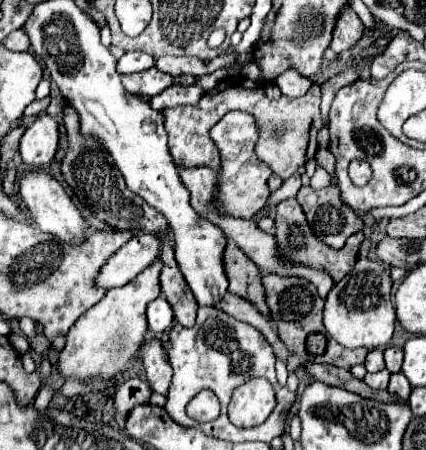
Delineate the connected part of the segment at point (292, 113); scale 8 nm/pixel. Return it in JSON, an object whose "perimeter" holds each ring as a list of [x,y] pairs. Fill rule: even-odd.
{"perimeter":[[[240,77],[240,83],[226,83],[224,91],[204,93],[196,105],[178,105],[164,109],[164,127],[168,133],[168,149],[176,163],[176,167],[194,169],[194,167],[212,167],[220,173],[220,151],[210,137],[210,129],[228,113],[228,111],[246,111],[254,115],[256,122],[262,125],[260,139],[256,143],[256,155],[272,167],[272,171],[288,179],[294,173],[304,173],[306,163],[306,149],[310,147],[311,129],[320,129],[320,89],[308,89],[306,95],[290,99],[282,95],[280,99],[268,99],[262,93],[262,85],[252,83],[246,77]],[[288,125],[280,137],[274,137],[274,127]]]}

